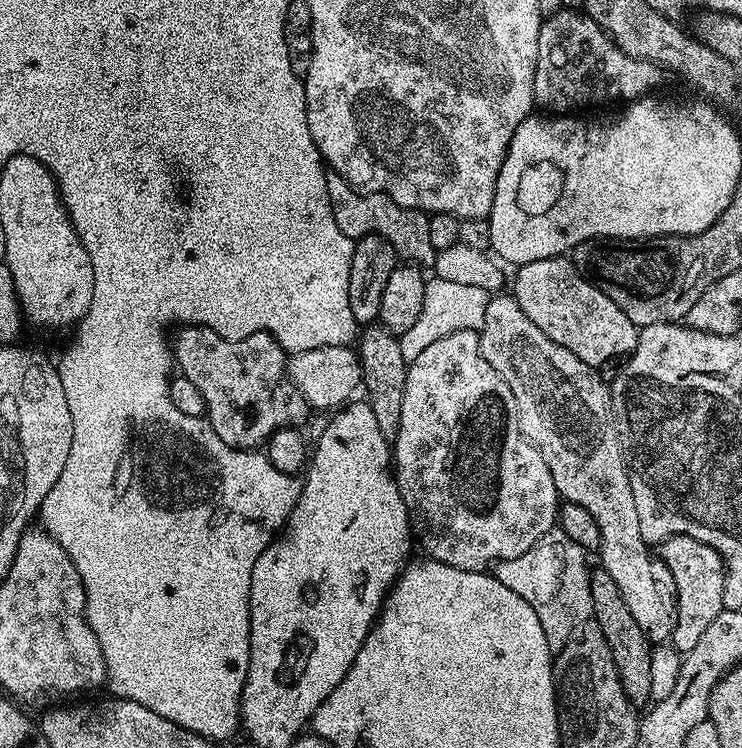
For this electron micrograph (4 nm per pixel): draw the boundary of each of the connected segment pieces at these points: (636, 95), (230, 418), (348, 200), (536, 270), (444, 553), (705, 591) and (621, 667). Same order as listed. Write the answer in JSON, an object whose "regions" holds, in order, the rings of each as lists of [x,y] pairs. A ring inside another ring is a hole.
{"regions":[[[[562,8],[540,26],[532,99],[549,113],[576,114],[581,111],[579,108],[592,108],[595,104],[639,100],[655,89],[652,87],[660,75],[660,65],[626,54],[583,11]]],[[[190,324],[179,329],[174,340],[174,364],[179,375],[185,376],[194,386],[198,386],[204,399],[204,411],[210,427],[226,446],[231,448],[259,449],[267,445],[268,439],[283,428],[303,425],[303,420],[310,415],[306,398],[292,379],[288,377],[288,356],[283,346],[268,332],[250,334],[241,341],[228,341],[214,330],[201,324]]],[[[325,171],[326,189],[329,191],[330,206],[333,208],[334,222],[352,241],[361,236],[381,236],[394,246],[397,257],[401,261],[415,264],[421,269],[428,270],[433,267],[437,251],[429,237],[429,213],[420,212],[416,208],[398,206],[394,198],[381,192],[360,192],[352,188],[338,173]]],[[[564,256],[542,258],[538,262],[519,265],[515,272],[516,281],[513,282],[511,291],[515,295],[518,306],[522,306],[526,318],[530,318],[530,322],[534,322],[534,326],[538,326],[538,330],[542,330],[542,334],[546,334],[546,338],[558,342],[558,346],[566,346],[566,350],[570,350],[570,354],[582,358],[582,362],[586,362],[586,366],[597,370],[603,369],[603,364],[608,364],[611,360],[620,362],[631,356],[636,348],[638,335],[636,324],[630,322],[630,318],[626,318],[626,314],[622,314],[622,310],[618,310],[616,303],[605,292],[595,288],[572,265],[571,259]]],[[[458,330],[454,334],[446,334],[446,338],[430,342],[430,346],[426,346],[426,350],[422,350],[422,354],[418,354],[418,358],[409,363],[406,394],[402,394],[402,418],[394,441],[394,475],[402,494],[402,502],[408,511],[408,523],[412,525],[413,537],[418,541],[419,547],[420,544],[424,547],[423,555],[463,572],[482,572],[499,564],[501,560],[526,554],[530,546],[538,543],[558,524],[562,501],[554,486],[554,478],[550,478],[550,469],[546,467],[546,462],[542,462],[542,454],[522,434],[514,394],[510,394],[510,386],[506,386],[502,374],[498,374],[498,370],[494,370],[494,366],[490,366],[490,362],[486,362],[486,358],[480,353],[480,333],[477,330]]],[[[668,536],[658,545],[658,555],[670,570],[676,587],[676,625],[671,645],[681,654],[694,650],[710,622],[718,618],[724,606],[724,559],[706,542],[689,536]]],[[[597,567],[590,575],[590,602],[592,619],[596,621],[602,634],[606,634],[606,646],[610,646],[610,654],[614,654],[614,666],[618,670],[622,690],[626,690],[626,698],[631,700],[633,705],[647,705],[652,700],[650,654],[654,645],[642,630],[642,626],[638,626],[634,614],[630,614],[630,606],[626,606],[626,598],[622,598],[618,582],[614,582],[614,578],[610,578],[610,574],[604,568]]]]}

